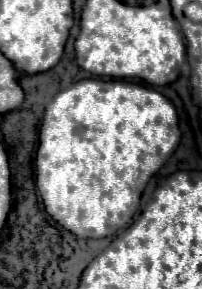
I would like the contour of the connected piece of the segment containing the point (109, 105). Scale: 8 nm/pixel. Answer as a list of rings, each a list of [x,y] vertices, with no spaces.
[[[90,78],[90,80],[80,80],[72,88],[58,92],[44,110],[40,138],[38,138],[38,152],[36,152],[36,184],[38,184],[38,192],[42,196],[44,210],[48,212],[48,216],[78,238],[106,238],[106,236],[114,234],[116,230],[120,230],[122,226],[126,226],[140,206],[140,196],[148,184],[148,178],[152,178],[162,168],[166,158],[174,152],[174,148],[180,142],[178,130],[162,128],[162,126],[176,126],[176,124],[178,124],[178,116],[176,116],[174,106],[160,92],[154,92],[148,86],[138,84],[138,82],[126,82],[122,79],[111,79],[104,82],[98,78]]]

